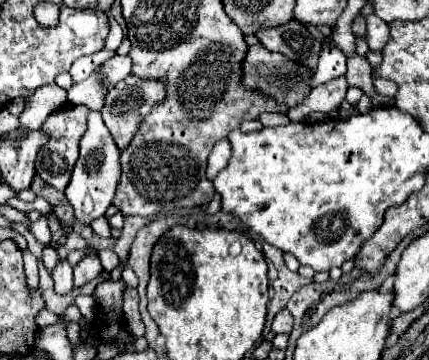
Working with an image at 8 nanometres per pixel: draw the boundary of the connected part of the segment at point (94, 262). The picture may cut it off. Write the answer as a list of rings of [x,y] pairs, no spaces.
[[[85,253],[83,259],[73,267],[73,271],[75,271],[75,287],[81,287],[81,285],[93,281],[103,271],[99,255],[97,253],[95,255]]]

